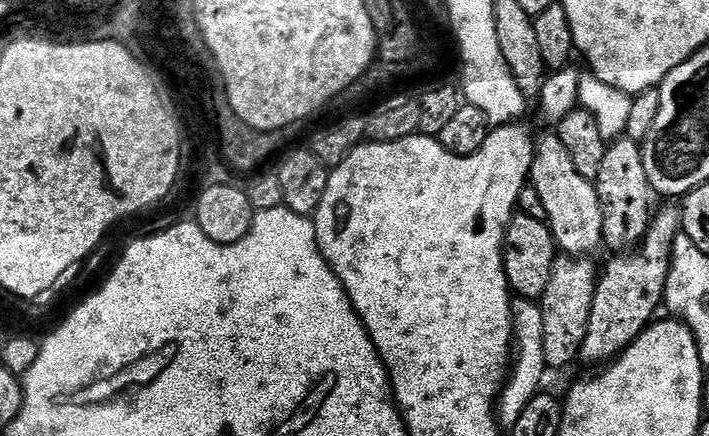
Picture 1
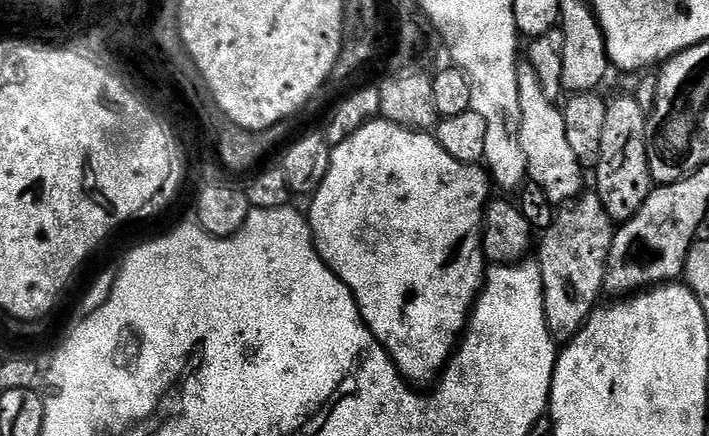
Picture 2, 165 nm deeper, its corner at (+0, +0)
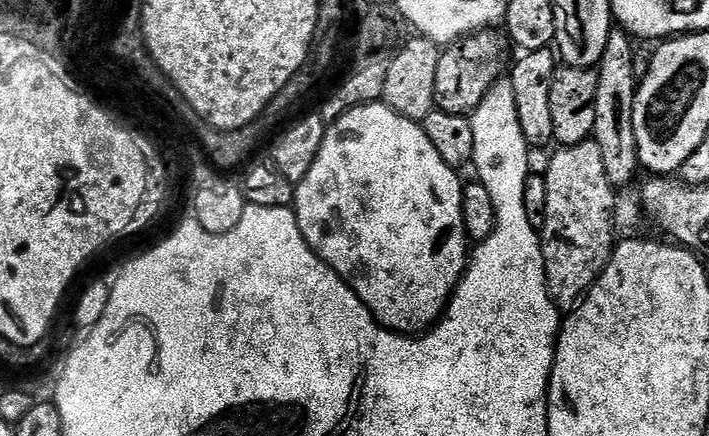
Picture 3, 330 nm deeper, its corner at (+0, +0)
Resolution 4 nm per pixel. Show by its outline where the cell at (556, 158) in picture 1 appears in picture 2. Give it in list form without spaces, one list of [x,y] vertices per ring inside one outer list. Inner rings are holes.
[[[526,62],[517,63],[518,74],[518,110],[520,111],[520,129],[518,142],[528,167],[527,179],[546,190],[546,198],[550,198],[553,206],[564,206],[577,199],[585,191],[585,169],[574,158],[570,141],[566,138],[566,122],[561,105],[555,100],[546,98],[546,90],[542,90],[542,82],[538,82],[538,74],[534,74],[534,66]]]

